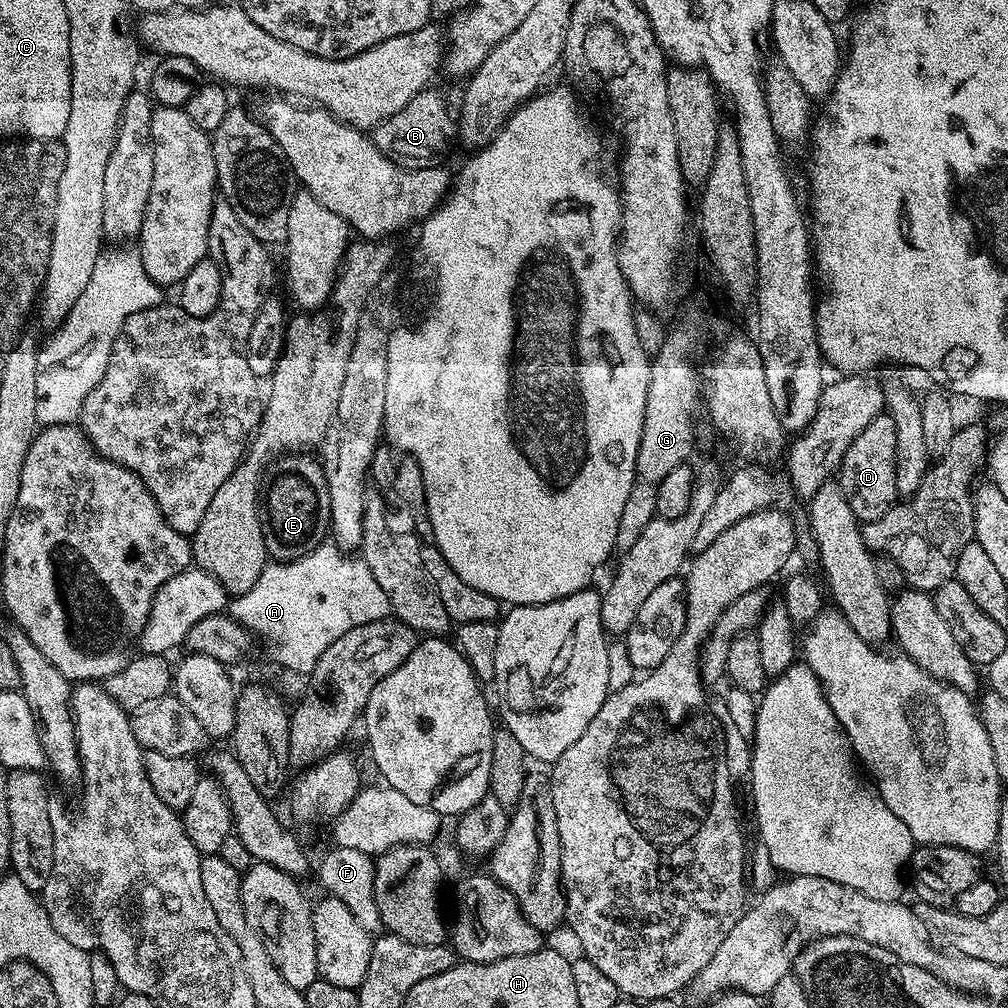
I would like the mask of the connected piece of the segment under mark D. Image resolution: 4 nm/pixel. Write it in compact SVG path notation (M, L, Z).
M881 414L878 418L874 418L874 422L870 422L870 426L866 426L866 430L862 430L862 434L858 434L854 442L850 442L838 469L838 483L850 510L856 515L861 525L870 524L873 520L882 518L882 514L886 514L889 508L897 503L896 439L894 438L894 422L888 415Z

